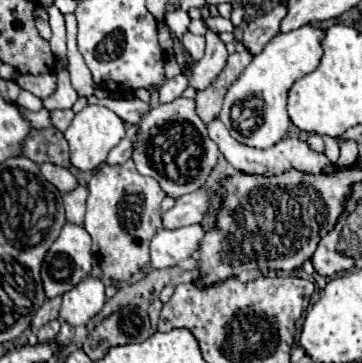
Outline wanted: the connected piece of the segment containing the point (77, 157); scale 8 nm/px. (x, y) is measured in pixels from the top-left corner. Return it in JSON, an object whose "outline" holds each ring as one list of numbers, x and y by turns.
{"outline":[[89,104,87,108,83,108,81,112,75,114,69,128,63,132,63,136,69,142,71,166,75,166,77,170,83,170,83,172,91,172,91,170,95,170,97,166,101,166,107,160,107,154,125,136,125,124,109,108,105,108,101,104]]}

